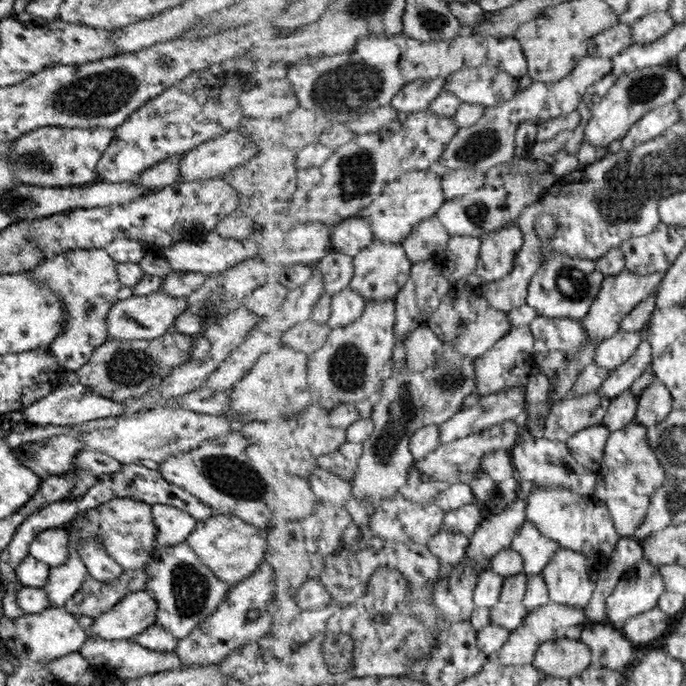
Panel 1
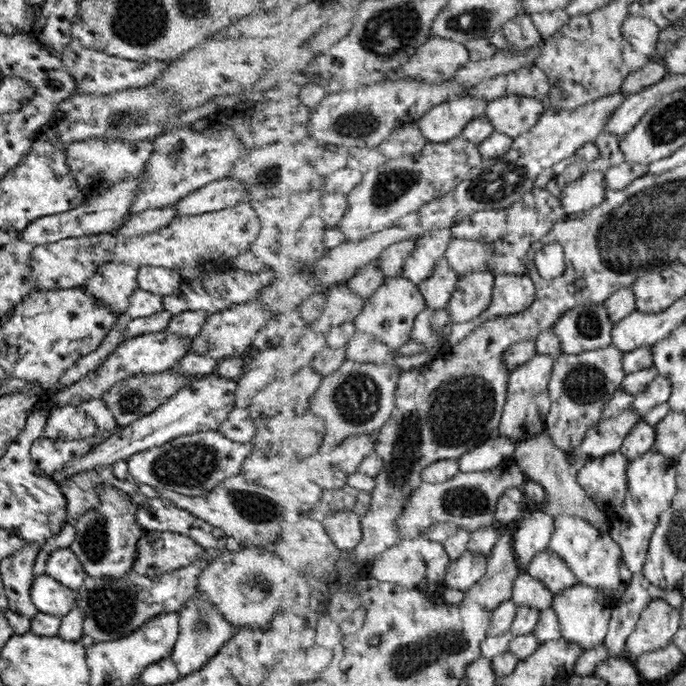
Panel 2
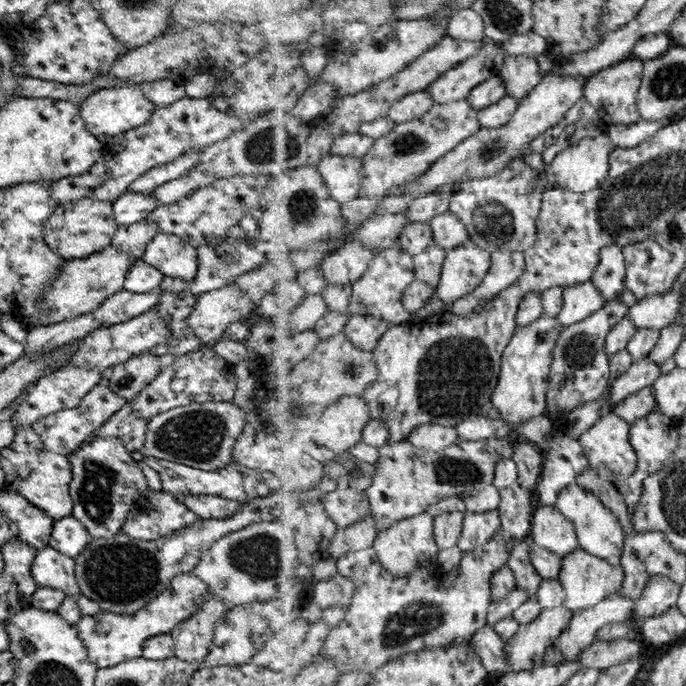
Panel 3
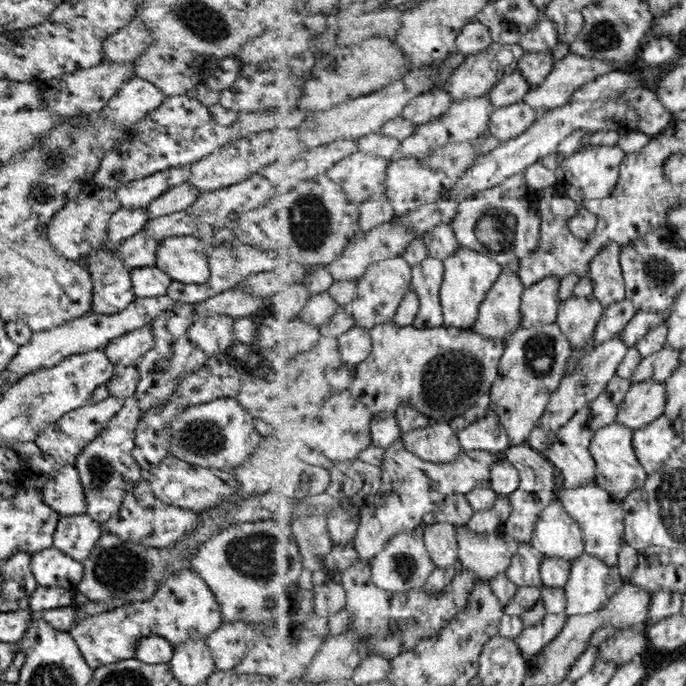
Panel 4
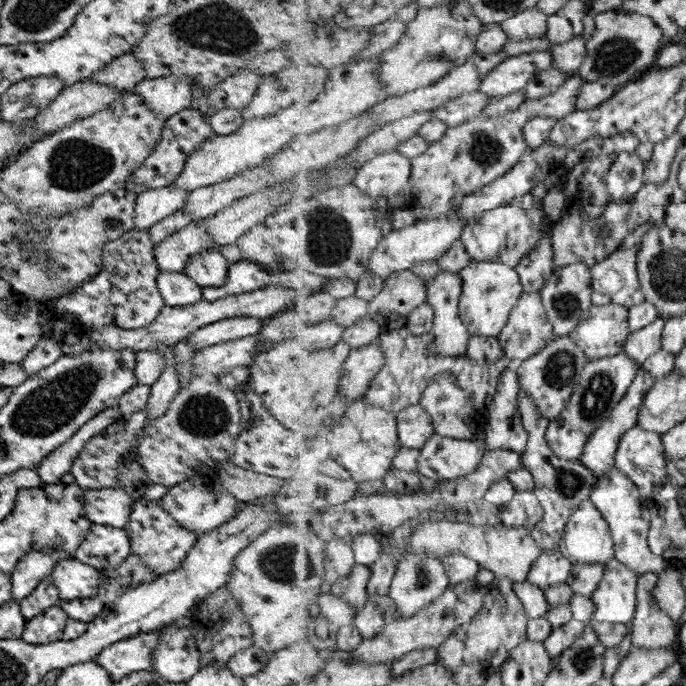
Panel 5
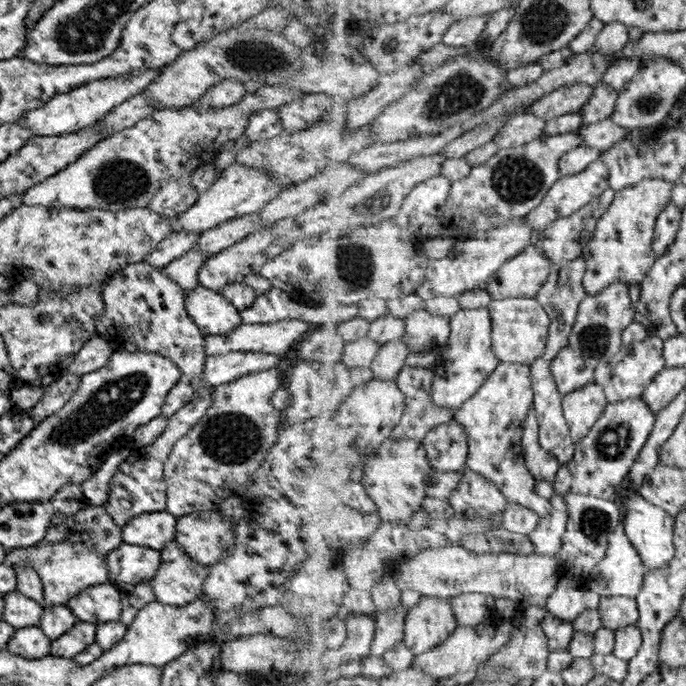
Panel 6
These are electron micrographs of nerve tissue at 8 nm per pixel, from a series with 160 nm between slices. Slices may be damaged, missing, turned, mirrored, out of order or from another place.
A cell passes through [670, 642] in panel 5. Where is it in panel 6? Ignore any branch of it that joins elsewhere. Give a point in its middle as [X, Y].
[680, 647]

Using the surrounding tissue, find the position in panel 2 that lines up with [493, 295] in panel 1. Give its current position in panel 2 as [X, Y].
[507, 330]

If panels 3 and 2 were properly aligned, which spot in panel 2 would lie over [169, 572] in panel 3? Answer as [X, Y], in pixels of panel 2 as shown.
[173, 601]

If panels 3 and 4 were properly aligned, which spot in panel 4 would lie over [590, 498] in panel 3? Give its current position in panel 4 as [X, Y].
[587, 507]

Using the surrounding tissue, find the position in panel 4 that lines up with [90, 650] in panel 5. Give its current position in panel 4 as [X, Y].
[70, 640]

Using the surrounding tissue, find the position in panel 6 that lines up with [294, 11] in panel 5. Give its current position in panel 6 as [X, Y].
[333, 38]

